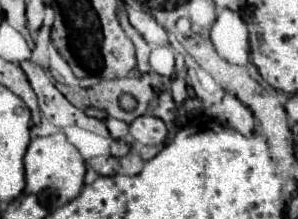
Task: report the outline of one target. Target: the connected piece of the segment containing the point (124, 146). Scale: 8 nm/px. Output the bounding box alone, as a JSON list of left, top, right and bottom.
[110,139,132,157]

